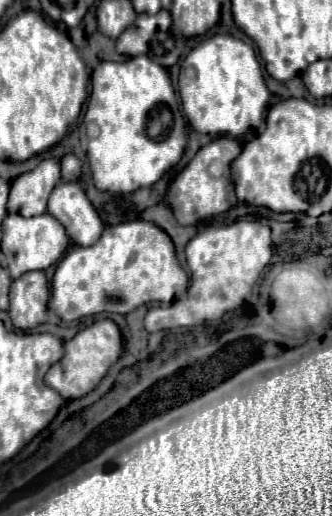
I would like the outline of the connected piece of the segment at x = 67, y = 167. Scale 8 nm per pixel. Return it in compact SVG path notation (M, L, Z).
M69 153L61 159L61 181L77 181L81 177L81 163L79 159Z

